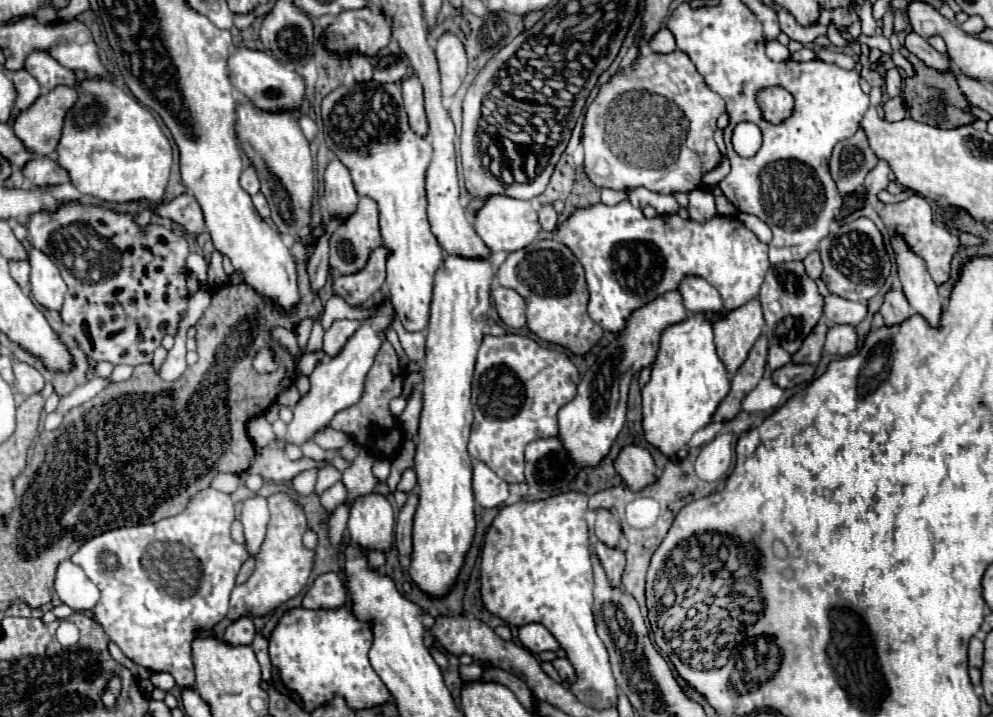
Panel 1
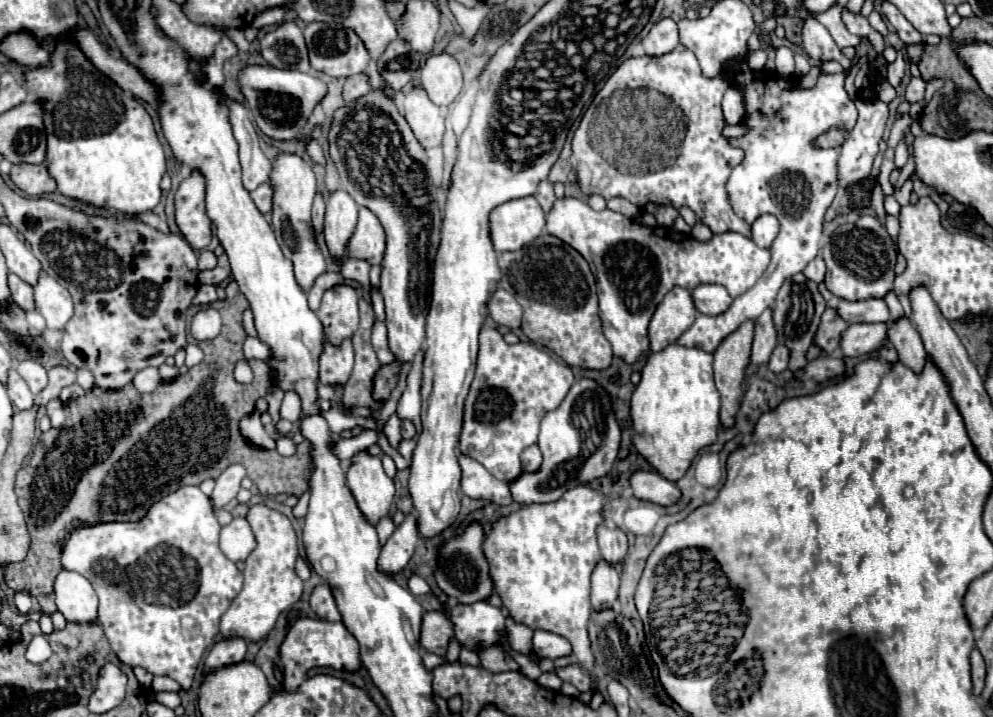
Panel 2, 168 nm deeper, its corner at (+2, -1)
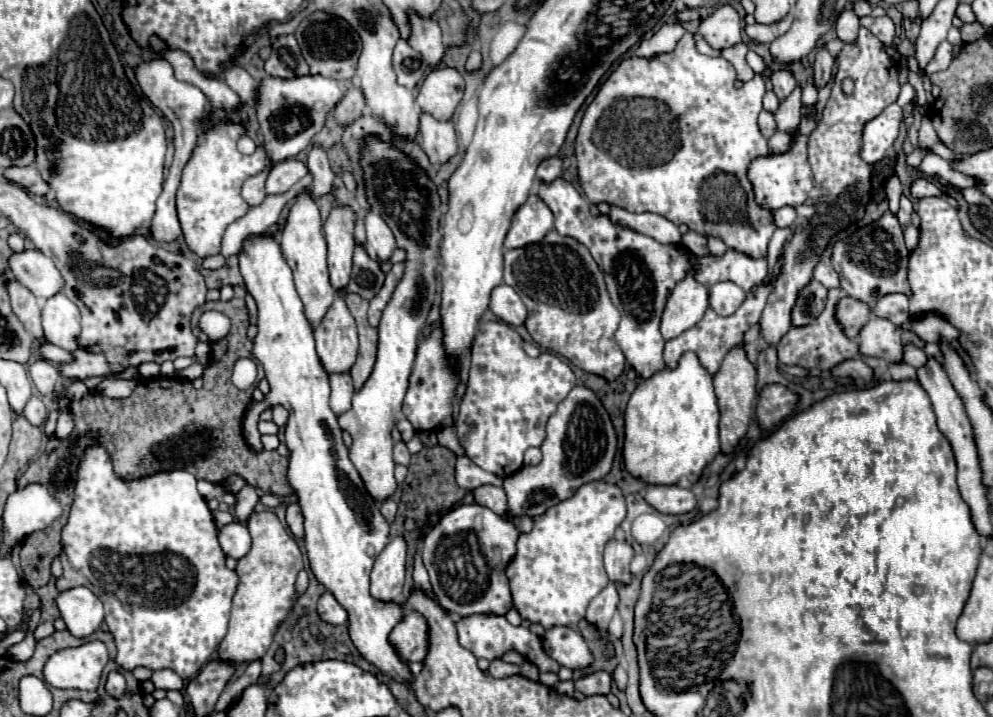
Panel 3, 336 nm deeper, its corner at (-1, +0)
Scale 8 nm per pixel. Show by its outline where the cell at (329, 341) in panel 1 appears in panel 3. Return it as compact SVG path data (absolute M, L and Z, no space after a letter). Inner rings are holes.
M349 371L331 373L329 383L331 383L331 409L333 409L333 413L339 415L339 413L351 409L353 383L351 383Z

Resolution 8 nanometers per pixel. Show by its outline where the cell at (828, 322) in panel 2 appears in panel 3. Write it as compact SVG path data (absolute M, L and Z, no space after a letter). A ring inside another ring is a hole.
M851 297L839 299L835 319L849 339L857 339L859 329L869 321L869 317L871 317L871 307L867 303L859 303L857 299Z

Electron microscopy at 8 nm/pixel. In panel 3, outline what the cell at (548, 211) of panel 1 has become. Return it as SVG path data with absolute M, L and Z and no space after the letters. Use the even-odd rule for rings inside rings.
M551 157L537 167L537 181L541 181L541 183L551 183L559 175L561 175L561 159L559 157Z

